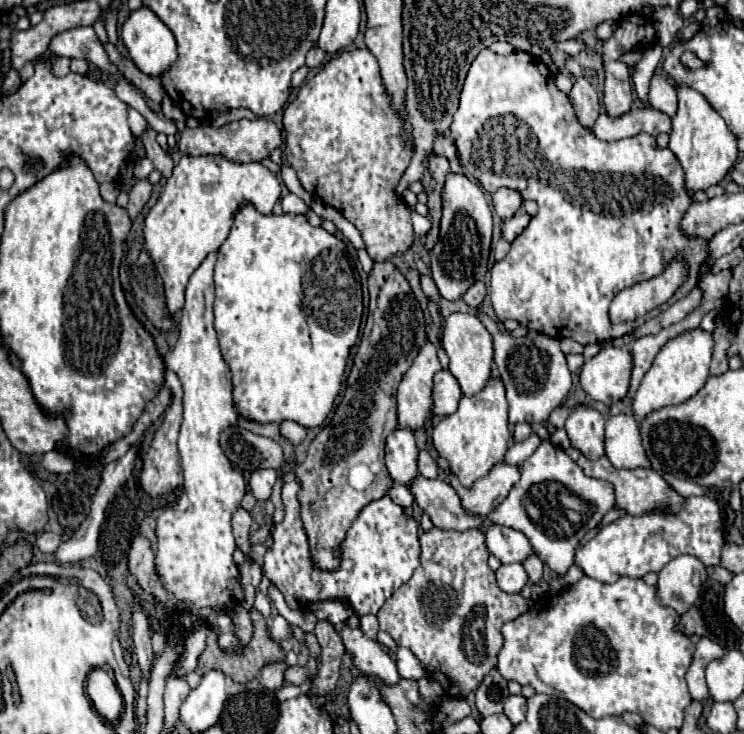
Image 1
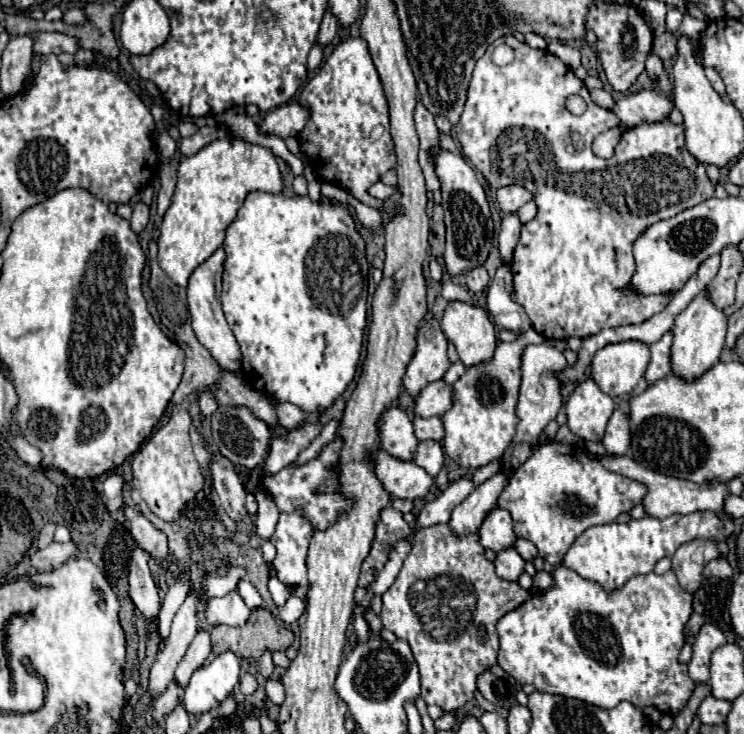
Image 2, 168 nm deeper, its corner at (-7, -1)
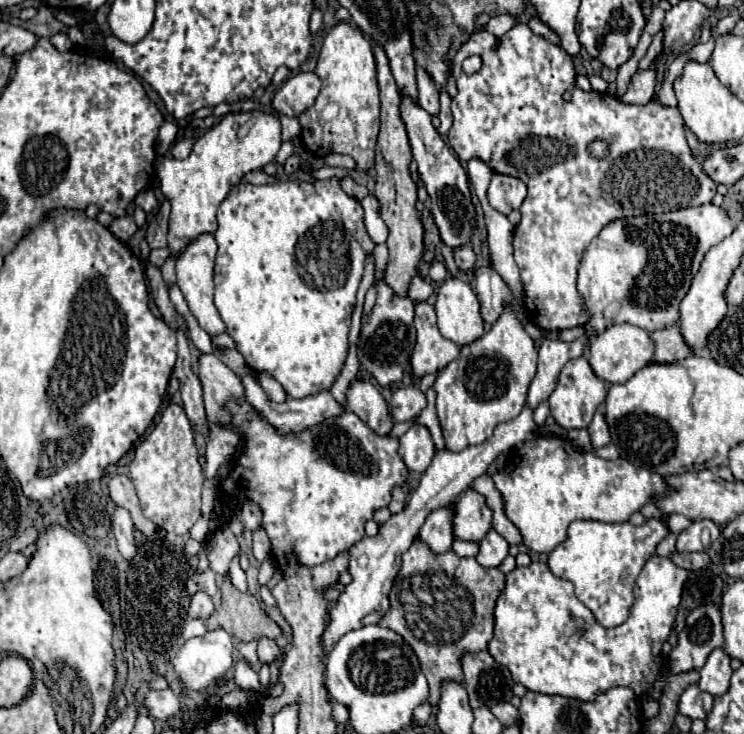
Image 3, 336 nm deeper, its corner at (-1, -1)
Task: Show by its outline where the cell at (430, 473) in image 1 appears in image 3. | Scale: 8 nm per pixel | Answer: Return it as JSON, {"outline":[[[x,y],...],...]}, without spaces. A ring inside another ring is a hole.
{"outline":[[[415,424],[399,438],[399,456],[405,466],[415,472],[425,472],[435,454],[435,446],[431,440],[431,432],[427,426]]]}

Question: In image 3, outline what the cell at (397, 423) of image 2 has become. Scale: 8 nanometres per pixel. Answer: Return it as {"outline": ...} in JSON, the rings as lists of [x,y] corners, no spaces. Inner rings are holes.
{"outline":[[[355,378],[349,382],[345,392],[347,410],[355,412],[369,428],[373,428],[377,434],[389,434],[393,420],[389,420],[389,408],[385,408],[385,398],[381,392],[367,380]]]}

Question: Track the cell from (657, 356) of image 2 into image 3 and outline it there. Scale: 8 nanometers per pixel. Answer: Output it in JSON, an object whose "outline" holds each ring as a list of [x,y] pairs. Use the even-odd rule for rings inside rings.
{"outline":[[[677,324],[673,328],[663,328],[661,332],[653,332],[651,336],[653,336],[655,346],[657,346],[653,362],[673,364],[673,362],[685,360],[687,356],[693,356],[693,350],[685,344]]]}

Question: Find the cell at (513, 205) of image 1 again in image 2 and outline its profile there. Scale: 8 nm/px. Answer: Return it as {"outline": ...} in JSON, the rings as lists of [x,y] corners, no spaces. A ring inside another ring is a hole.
{"outline":[[[505,186],[497,190],[497,202],[499,208],[507,214],[515,214],[523,204],[531,200],[531,192],[527,192],[523,186]]]}

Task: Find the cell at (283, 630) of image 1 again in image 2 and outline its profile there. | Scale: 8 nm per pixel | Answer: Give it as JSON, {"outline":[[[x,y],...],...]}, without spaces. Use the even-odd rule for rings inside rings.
{"outline":[[[277,578],[269,580],[269,592],[273,594],[273,600],[275,600],[277,606],[283,606],[289,600],[289,594],[291,594],[289,588],[283,582],[279,582]]]}

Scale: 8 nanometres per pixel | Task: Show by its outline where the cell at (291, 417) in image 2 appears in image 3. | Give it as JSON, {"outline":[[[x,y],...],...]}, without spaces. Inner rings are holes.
{"outline":[[[259,372],[257,378],[259,378],[259,384],[263,386],[263,390],[267,392],[267,396],[271,400],[275,400],[275,402],[285,402],[287,400],[287,394],[285,394],[283,386],[273,376],[269,376],[267,372]]]}

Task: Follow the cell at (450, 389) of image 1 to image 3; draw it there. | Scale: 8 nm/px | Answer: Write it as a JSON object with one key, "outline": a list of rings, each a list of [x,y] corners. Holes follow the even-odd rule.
{"outline":[[[417,386],[397,388],[389,400],[389,414],[393,422],[407,422],[423,412],[427,406],[425,394]]]}

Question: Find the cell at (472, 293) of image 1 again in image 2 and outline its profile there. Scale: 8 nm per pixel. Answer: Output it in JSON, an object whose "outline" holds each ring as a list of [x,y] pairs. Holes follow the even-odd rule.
{"outline":[[[483,266],[467,272],[465,276],[467,276],[467,286],[469,286],[469,290],[473,294],[481,294],[489,286],[489,274],[487,274],[487,270]]]}

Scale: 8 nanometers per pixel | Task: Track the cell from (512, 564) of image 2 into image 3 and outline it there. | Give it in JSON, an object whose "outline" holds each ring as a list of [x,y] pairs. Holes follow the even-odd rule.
{"outline":[[[489,530],[485,534],[485,538],[479,542],[477,562],[481,566],[499,566],[507,554],[509,554],[507,540],[501,534],[497,534],[495,530]]]}

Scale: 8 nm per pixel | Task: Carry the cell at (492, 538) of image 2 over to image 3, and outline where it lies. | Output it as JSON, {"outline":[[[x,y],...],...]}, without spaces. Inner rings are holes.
{"outline":[[[471,486],[461,492],[451,504],[453,508],[453,538],[455,540],[471,540],[479,542],[491,524],[491,510],[485,504],[485,498],[475,492]]]}

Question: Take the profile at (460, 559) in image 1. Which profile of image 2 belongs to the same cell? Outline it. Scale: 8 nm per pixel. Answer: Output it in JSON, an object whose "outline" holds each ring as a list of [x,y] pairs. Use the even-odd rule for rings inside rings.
{"outline":[[[435,524],[415,532],[413,548],[405,558],[399,576],[383,594],[383,610],[379,618],[387,630],[411,646],[419,666],[421,696],[425,702],[437,704],[445,712],[453,712],[475,698],[477,678],[497,664],[499,636],[495,626],[499,618],[519,608],[529,598],[529,590],[515,582],[501,580],[495,574],[493,562],[485,558],[485,548],[479,544],[479,534],[457,536],[449,524]]]}

